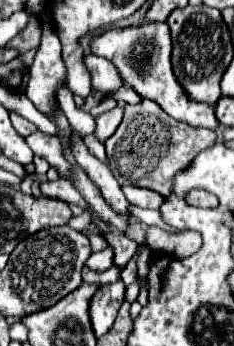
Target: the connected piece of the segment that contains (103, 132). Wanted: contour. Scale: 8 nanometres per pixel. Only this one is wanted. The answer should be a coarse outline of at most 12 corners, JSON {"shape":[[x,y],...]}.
{"shape":[[123,109],[95,117],[95,137],[103,143],[119,127]]}

